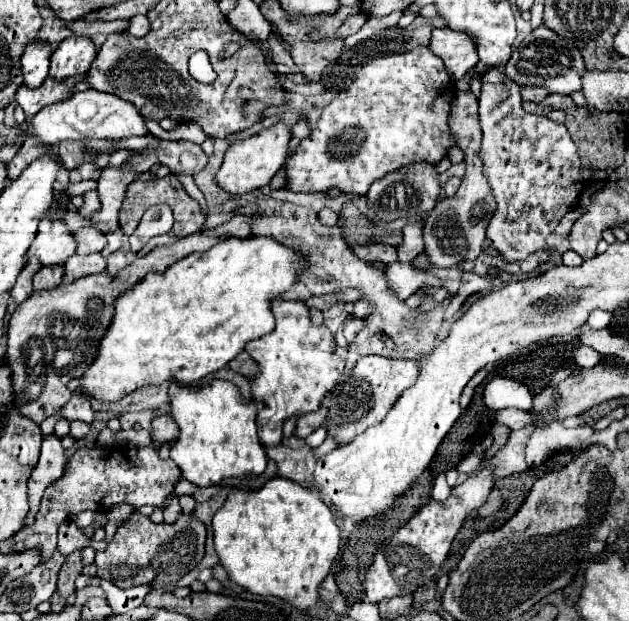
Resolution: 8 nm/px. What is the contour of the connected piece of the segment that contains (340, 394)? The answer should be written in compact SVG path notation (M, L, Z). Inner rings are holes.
M377 355L361 357L351 373L355 381L337 381L337 387L333 387L329 395L329 413L325 419L325 429L329 437L333 437L339 447L343 447L351 443L367 427L381 423L393 407L393 403L401 397L401 393L417 381L417 375L419 363L413 359L389 359Z

